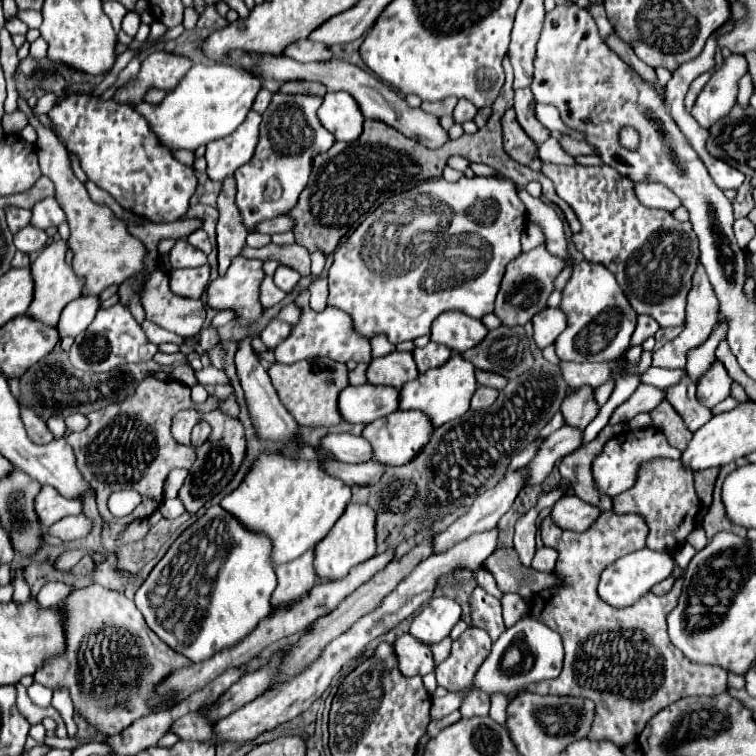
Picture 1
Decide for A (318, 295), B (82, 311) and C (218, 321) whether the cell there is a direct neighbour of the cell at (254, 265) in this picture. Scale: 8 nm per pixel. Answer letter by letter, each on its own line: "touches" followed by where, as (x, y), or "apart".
A: apart
B: apart
C: touches (230, 309)

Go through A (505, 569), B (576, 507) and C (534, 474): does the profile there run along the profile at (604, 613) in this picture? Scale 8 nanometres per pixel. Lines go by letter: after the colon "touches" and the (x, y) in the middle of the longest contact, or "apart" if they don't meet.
A: touches (546, 588)
B: touches (572, 530)
C: apart

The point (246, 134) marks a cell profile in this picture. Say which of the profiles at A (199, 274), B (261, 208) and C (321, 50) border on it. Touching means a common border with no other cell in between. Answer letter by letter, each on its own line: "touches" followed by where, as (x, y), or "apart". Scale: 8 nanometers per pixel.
A: apart
B: touches (255, 146)
C: apart

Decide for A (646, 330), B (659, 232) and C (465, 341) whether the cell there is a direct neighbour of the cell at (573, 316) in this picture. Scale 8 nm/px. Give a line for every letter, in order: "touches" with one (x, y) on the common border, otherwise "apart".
A: touches (633, 330)
B: touches (616, 282)
C: apart

